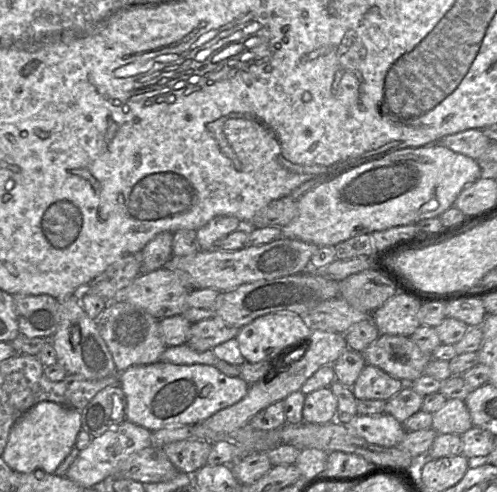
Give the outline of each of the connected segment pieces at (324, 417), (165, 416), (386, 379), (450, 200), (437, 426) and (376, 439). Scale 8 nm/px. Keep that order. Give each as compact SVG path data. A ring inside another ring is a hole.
M325 387L305 396L303 406L303 422L326 424L336 420L338 401L331 390Z
M161 361L127 368L119 374L118 384L125 395L125 419L151 432L201 423L239 402L250 386L242 378L228 376L213 365L177 365Z
M366 364L351 388L358 400L378 399L387 401L405 385L408 384L389 375L382 369Z
M439 145L407 147L364 160L326 177L297 199L298 214L282 228L282 236L317 246L335 247L352 237L382 231L391 227L416 224L440 216L454 206L461 191L481 177L477 160Z
M448 399L432 414L432 428L438 434L462 435L473 426L465 401Z
M386 413L356 415L347 426L358 437L382 447L398 446L406 433L403 424Z

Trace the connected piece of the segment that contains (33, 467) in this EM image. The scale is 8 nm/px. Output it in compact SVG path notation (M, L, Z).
M51 401L31 407L12 426L2 458L19 473L53 474L75 446L81 430L81 412Z

